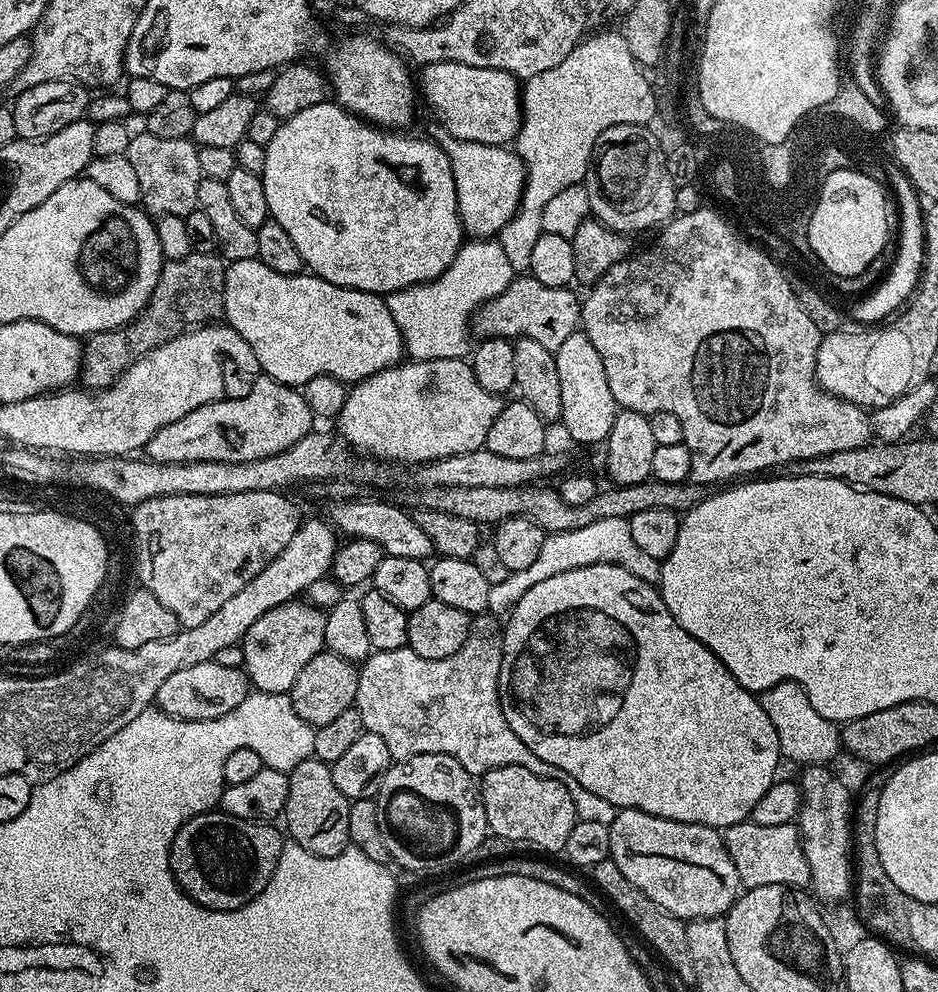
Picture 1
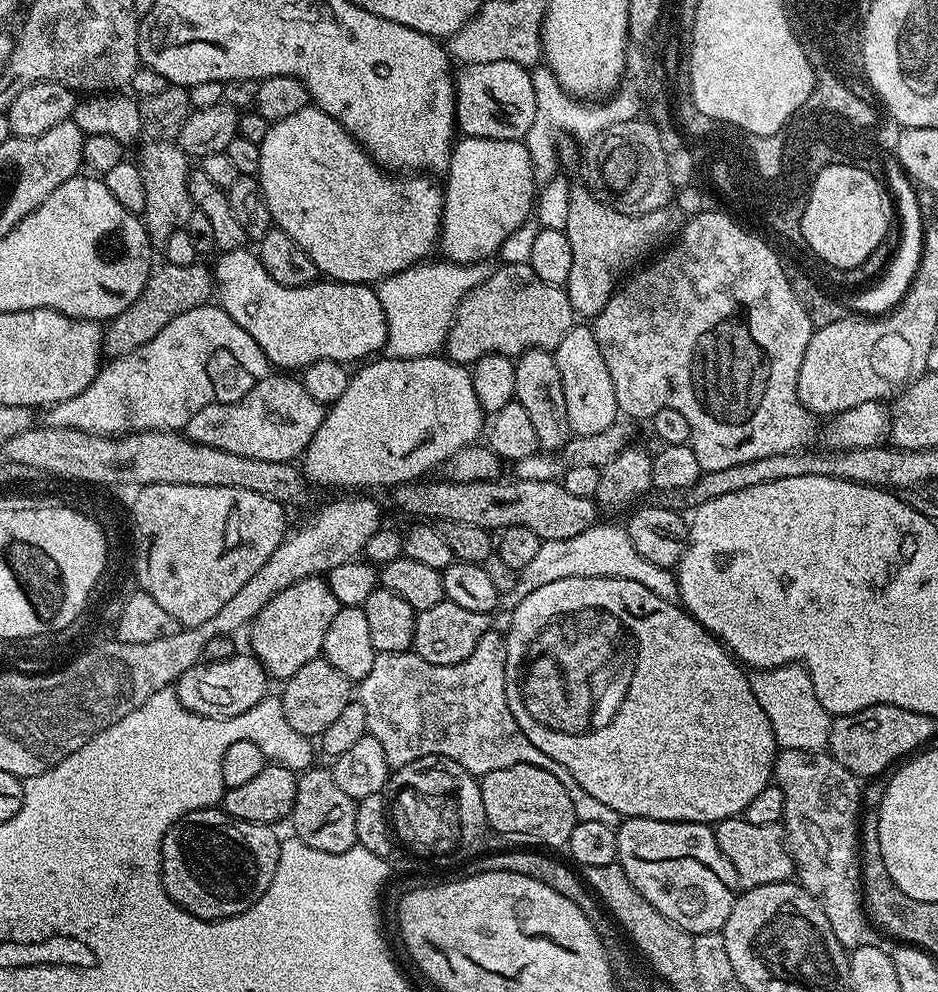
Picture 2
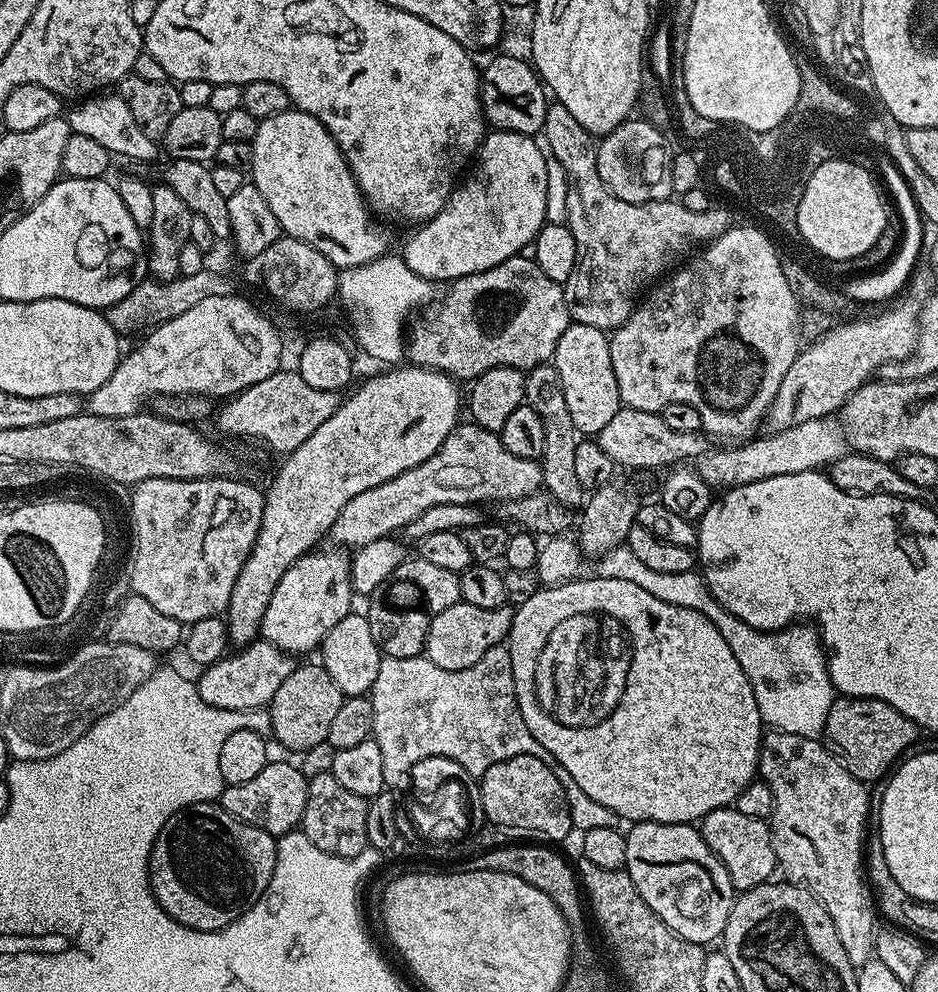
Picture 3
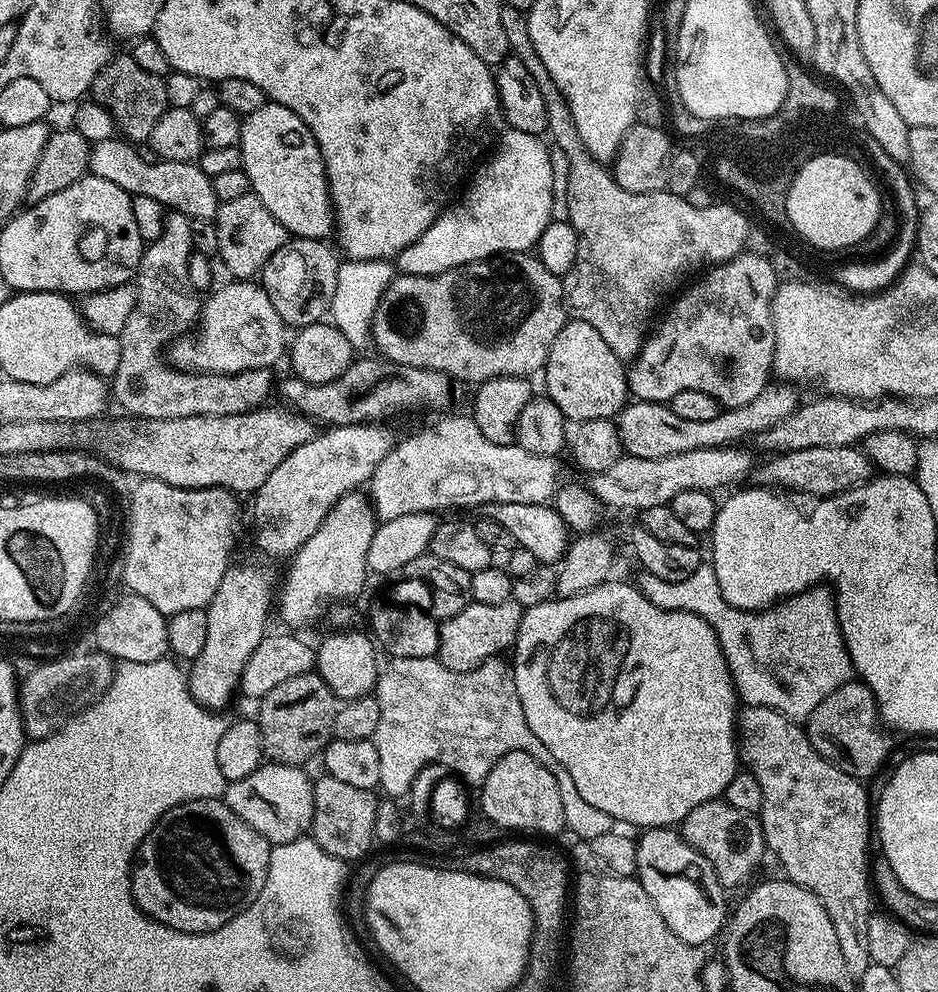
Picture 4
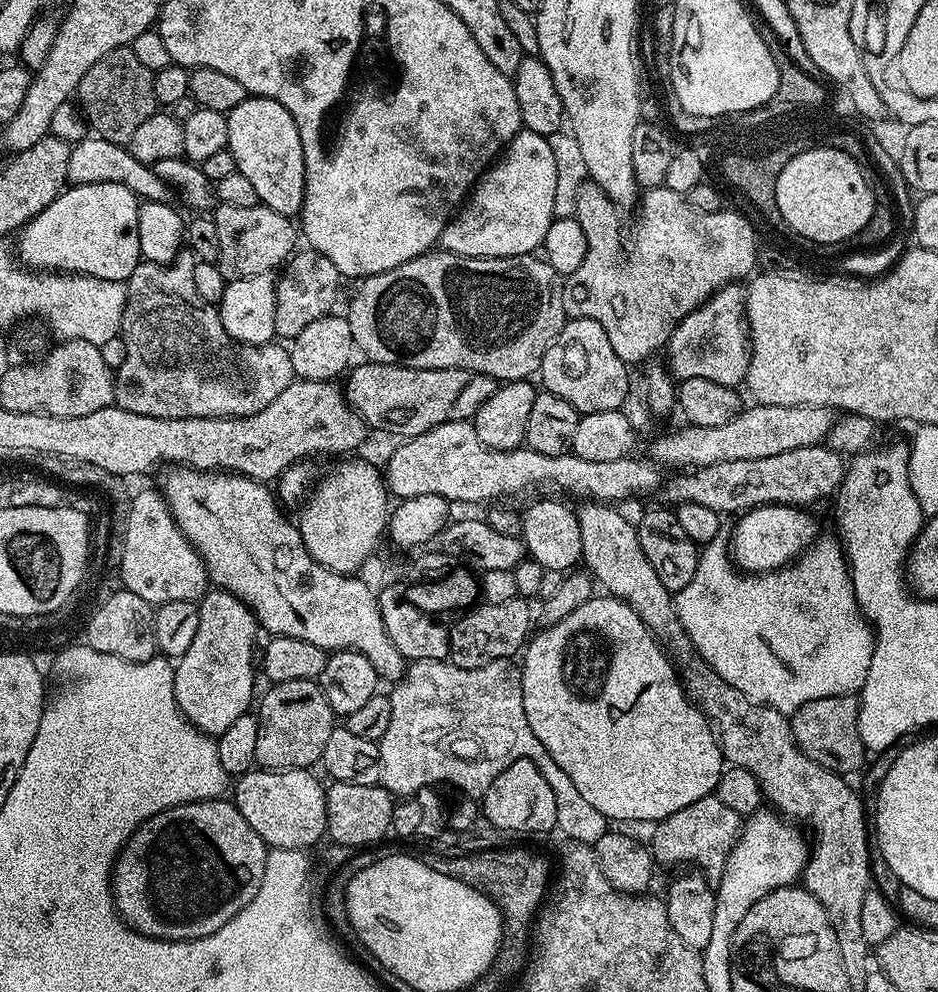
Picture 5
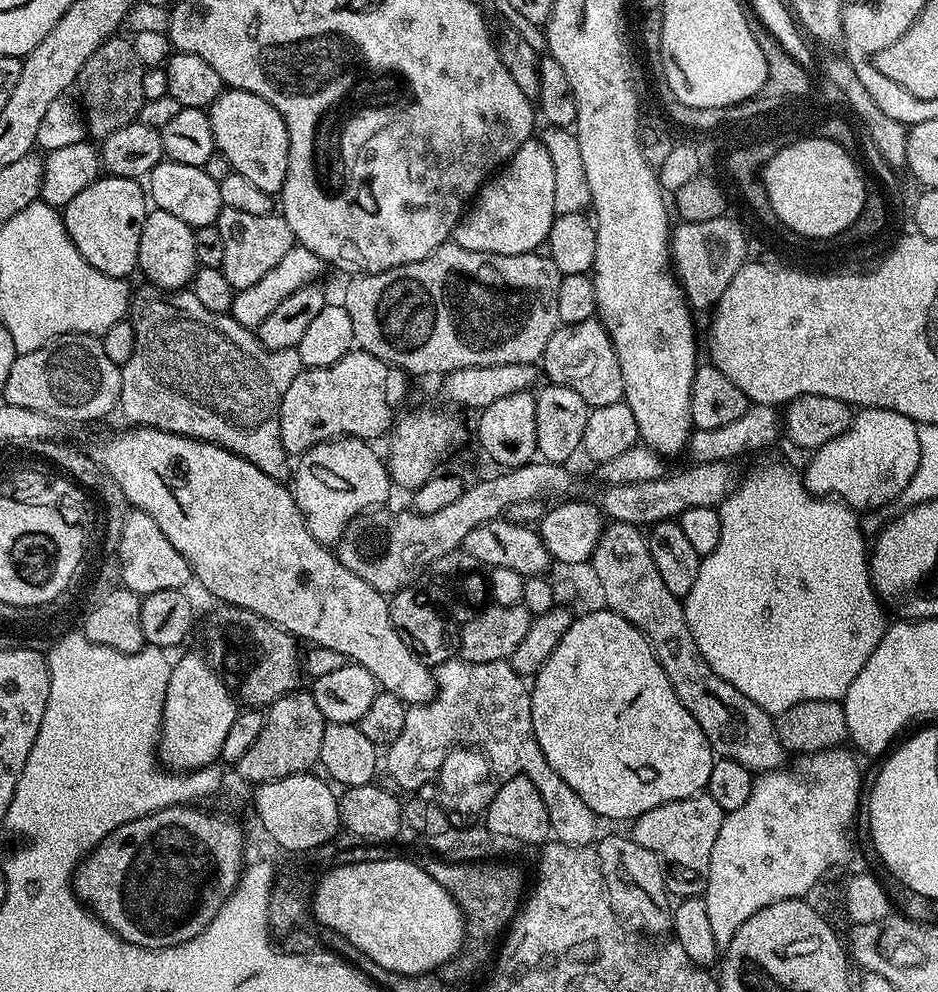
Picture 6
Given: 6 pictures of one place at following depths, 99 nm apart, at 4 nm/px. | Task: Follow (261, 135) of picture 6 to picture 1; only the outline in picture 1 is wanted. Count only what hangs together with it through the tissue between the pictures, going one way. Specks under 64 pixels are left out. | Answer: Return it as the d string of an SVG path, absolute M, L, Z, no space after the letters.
M325 102L325 103L322 103L322 104L315 104L315 105L314 105L314 106L310 106L310 110L302 110L302 114L294 114L294 115L293 115L293 116L291 116L291 117L290 117L290 119L288 119L288 120L286 120L286 121L283 121L283 122L282 122L282 123L281 123L281 124L280 124L280 125L279 125L279 126L278 126L278 134L274 134L274 138L270 138L270 142L269 142L269 143L268 143L268 147L267 147L267 148L266 148L266 170L265 170L265 171L264 171L264 175L263 175L263 177L262 177L262 179L263 179L263 181L264 181L264 189L265 189L265 190L266 190L266 206L267 206L267 207L268 207L268 215L269 215L269 217L271 217L271 219L274 219L274 220L276 220L276 221L277 221L277 222L278 222L278 226L282 226L282 230L286 230L286 234L290 234L290 238L291 238L291 239L292 239L292 241L294 241L294 246L298 246L298 254L302 254L302 258L303 258L303 259L304 259L304 262L305 262L305 265L307 265L307 267L308 267L308 268L309 268L309 269L311 269L311 271L312 271L312 272L313 272L313 273L315 273L315 275L317 275L317 276L319 276L319 277L320 277L320 279L322 279L322 280L325 280L325 281L326 281L326 282L330 282L330 283L331 283L331 284L333 284L333 285L334 285L334 286L338 286L338 287L339 287L339 288L353 288L353 289L354 289L354 290L358 290L358 291L359 291L359 292L374 292L374 293L377 293L377 294L387 294L387 293L389 293L389 292L397 292L397 291L398 291L398 290L402 290L402 289L403 289L403 288L409 288L409 287L410 287L410 286L414 286L414 285L415 285L415 284L424 284L424 283L426 283L426 281L428 281L428 280L433 280L433 279L434 279L434 278L438 278L438 274L442 274L442 273L443 273L443 272L444 272L444 271L446 271L446 270L447 270L447 269L448 269L448 267L449 267L449 266L450 266L450 262L454 262L454 258L455 258L455 257L456 257L456 255L457 255L457 254L458 254L458 250L459 250L459 249L460 249L460 245L461 245L461 243L462 243L462 241L463 241L463 240L464 240L464 239L465 239L465 236L466 236L466 233L465 233L465 231L464 231L464 229L463 229L463 228L461 228L461 226L460 226L460 211L459 211L459 210L458 210L458 198L457 198L457 197L456 197L456 187L455 187L455 186L454 186L454 174L453 174L453 173L452 173L452 162L451 162L451 160L449 160L449 159L448 159L448 154L447 154L447 151L445 151L445 149L444 149L444 148L443 148L443 147L442 147L442 148L441 148L441 149L440 149L440 148L439 148L439 146L438 146L438 145L436 145L436 144L431 144L431 142L430 142L430 141L428 141L428 140L415 140L415 138L414 138L414 137L412 137L412 136L400 136L400 135L404 135L404 134L399 134L399 133L396 133L396 132L393 132L393 131L390 131L390 130L388 130L388 131L384 131L384 130L379 130L379 129L378 129L378 128L377 128L377 127L374 127L374 126L373 126L373 125L371 125L371 124L369 124L369 123L368 123L368 121L367 121L367 120L365 120L365 119L363 119L363 118L361 118L361 117L359 117L359 116L357 116L357 115L356 115L356 113L354 113L354 112L349 112L349 111L348 111L348 109L347 109L347 108L342 108L342 107L340 107L340 105L339 105L339 104L337 104L337 103L335 103L335 102Z

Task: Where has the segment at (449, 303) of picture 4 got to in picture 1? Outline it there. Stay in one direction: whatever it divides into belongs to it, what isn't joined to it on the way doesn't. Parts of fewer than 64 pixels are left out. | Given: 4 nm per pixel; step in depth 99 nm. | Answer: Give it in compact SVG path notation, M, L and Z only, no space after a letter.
M530 274L517 275L493 300L487 300L472 317L470 332L476 338L534 338L542 346L555 349L578 330L581 301L571 287L542 286Z

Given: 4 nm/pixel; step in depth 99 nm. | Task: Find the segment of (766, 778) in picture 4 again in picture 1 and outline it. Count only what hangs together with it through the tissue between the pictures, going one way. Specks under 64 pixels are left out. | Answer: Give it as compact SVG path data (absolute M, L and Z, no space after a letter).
M808 766L801 771L804 773L798 777L801 798L798 827L812 875L811 891L824 900L844 902L854 892L854 796L848 793L847 786L830 769L828 766Z

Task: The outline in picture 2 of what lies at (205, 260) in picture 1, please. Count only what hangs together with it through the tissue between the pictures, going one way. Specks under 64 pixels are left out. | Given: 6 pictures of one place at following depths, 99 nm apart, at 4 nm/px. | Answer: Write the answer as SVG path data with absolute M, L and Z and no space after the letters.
M167 262L161 263L149 276L142 294L122 310L122 314L113 316L103 329L103 355L108 358L125 356L150 342L162 326L169 324L178 314L199 304L209 303L214 296L214 272L211 267L203 268L197 262L190 266L174 266Z

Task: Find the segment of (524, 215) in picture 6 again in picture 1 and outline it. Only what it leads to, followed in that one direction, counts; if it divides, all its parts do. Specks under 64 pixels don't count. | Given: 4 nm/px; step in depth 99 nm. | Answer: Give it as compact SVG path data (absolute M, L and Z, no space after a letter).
M455 141L447 149L452 162L460 226L472 238L496 238L520 211L526 173L524 162L511 147L482 142Z

